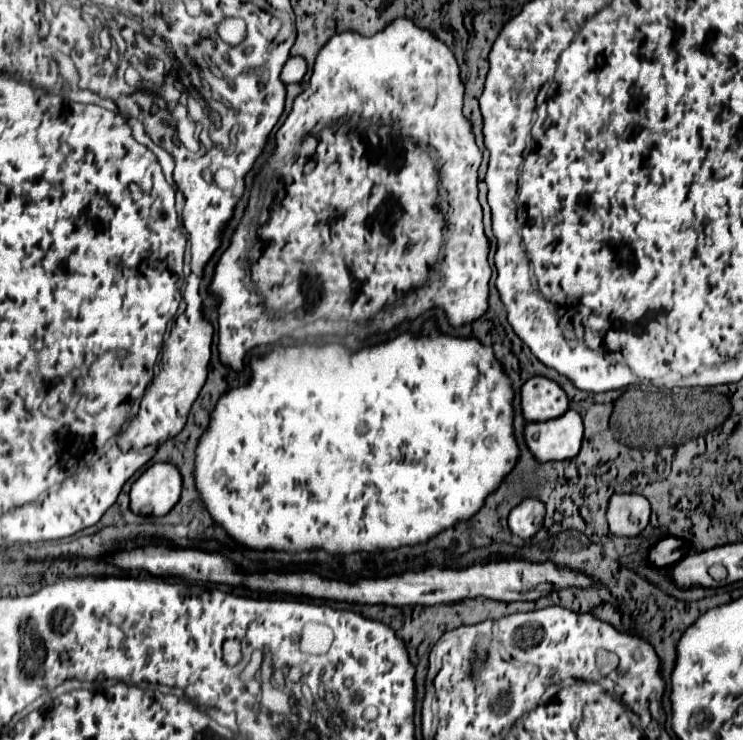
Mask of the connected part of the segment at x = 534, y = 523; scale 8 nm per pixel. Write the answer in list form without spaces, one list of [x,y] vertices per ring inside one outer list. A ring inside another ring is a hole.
[[[525,499],[509,515],[509,529],[513,535],[529,541],[541,527],[545,517],[545,505],[537,499]]]

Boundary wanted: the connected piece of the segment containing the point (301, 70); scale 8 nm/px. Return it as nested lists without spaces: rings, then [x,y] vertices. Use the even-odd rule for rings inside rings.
[[[291,57],[291,59],[285,63],[283,71],[281,71],[281,79],[283,79],[285,85],[289,85],[289,83],[299,83],[305,73],[307,73],[307,63],[305,63],[305,59],[301,59],[301,57]]]

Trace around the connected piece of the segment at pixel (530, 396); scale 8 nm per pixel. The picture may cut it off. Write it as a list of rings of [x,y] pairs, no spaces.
[[[531,377],[521,387],[521,409],[527,421],[549,421],[569,409],[569,399],[555,381]]]

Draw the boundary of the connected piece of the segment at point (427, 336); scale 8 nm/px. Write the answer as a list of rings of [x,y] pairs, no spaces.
[[[437,321],[423,323],[421,335],[401,333],[385,343],[363,347],[353,353],[337,343],[327,345],[299,345],[299,347],[275,347],[267,355],[251,357],[249,381],[225,391],[215,409],[211,411],[209,427],[201,435],[195,449],[195,489],[199,501],[209,511],[215,525],[219,525],[235,543],[255,551],[315,551],[323,549],[329,555],[347,553],[379,553],[387,549],[413,547],[427,543],[431,537],[445,529],[455,527],[459,521],[469,521],[485,505],[485,499],[497,491],[505,477],[513,471],[519,459],[519,445],[513,429],[513,397],[515,389],[501,363],[495,359],[493,349],[479,343],[479,339],[451,337],[437,329]]]

